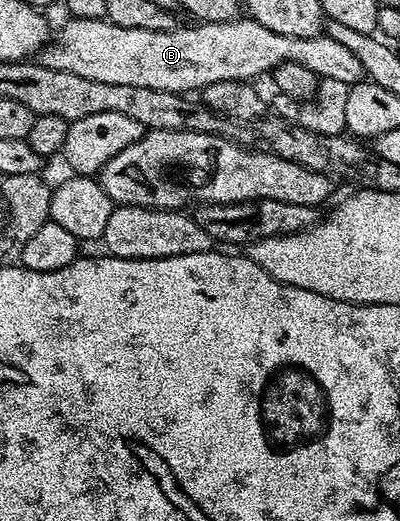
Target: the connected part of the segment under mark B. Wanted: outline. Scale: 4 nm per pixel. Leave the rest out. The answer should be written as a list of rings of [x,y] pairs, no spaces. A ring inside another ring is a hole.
[[[239,16],[235,22],[203,22],[190,24],[173,30],[149,30],[148,28],[120,28],[108,20],[80,20],[70,18],[58,30],[58,35],[51,37],[40,51],[43,66],[64,72],[76,72],[88,80],[104,80],[104,84],[136,84],[136,88],[164,88],[168,92],[185,95],[187,92],[200,92],[213,82],[250,82],[261,74],[269,75],[280,64],[295,62],[304,68],[312,68],[319,79],[330,82],[343,82],[349,88],[356,82],[363,81],[364,73],[360,60],[356,60],[344,44],[336,44],[328,36],[317,38],[297,38],[280,36],[272,28],[254,21],[249,16]]]

